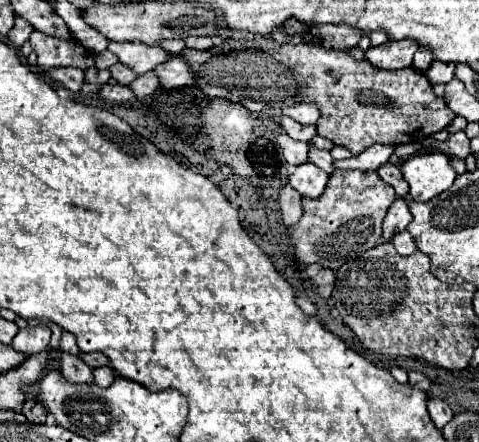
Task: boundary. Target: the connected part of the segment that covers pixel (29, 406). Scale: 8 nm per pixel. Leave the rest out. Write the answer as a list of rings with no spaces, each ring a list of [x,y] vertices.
[[[26,399],[22,413],[26,415],[26,419],[28,419],[30,423],[46,423],[46,409],[44,409],[44,405],[42,405],[40,401],[36,401],[36,399]]]

